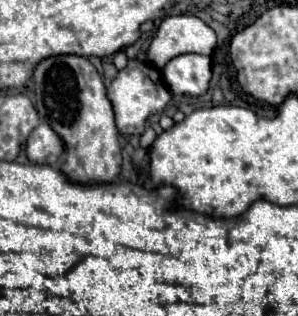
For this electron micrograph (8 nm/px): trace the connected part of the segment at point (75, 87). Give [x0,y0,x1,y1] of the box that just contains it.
[33,55,121,183]

